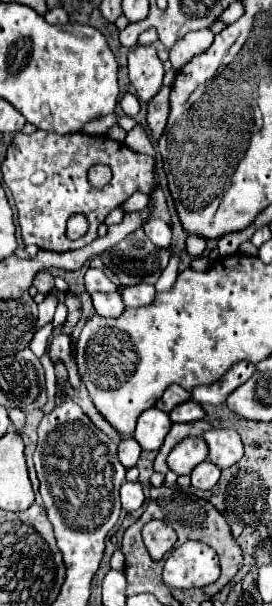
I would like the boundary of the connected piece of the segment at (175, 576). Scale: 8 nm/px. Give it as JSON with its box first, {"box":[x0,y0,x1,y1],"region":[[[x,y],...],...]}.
{"box":[162,542,220,590],"region":[[[186,542],[170,554],[164,564],[162,582],[176,590],[200,588],[216,582],[220,576],[220,564],[216,552],[202,542]]]}

